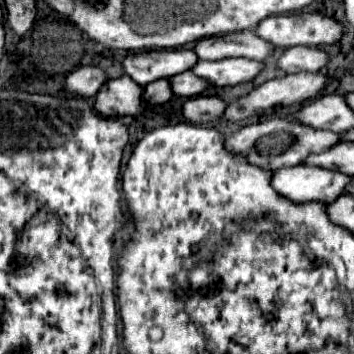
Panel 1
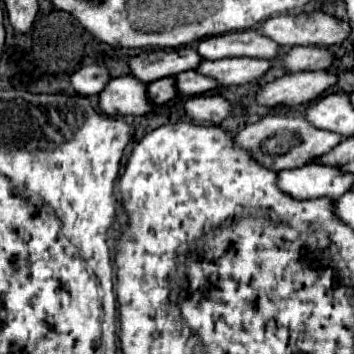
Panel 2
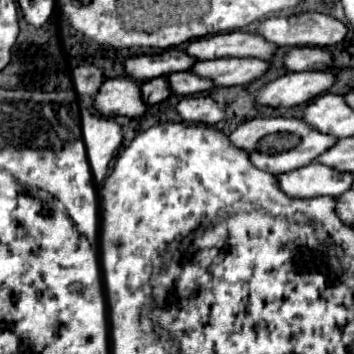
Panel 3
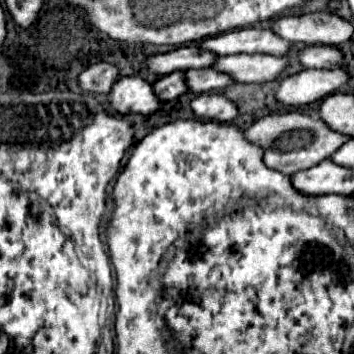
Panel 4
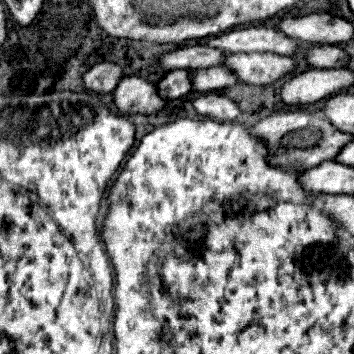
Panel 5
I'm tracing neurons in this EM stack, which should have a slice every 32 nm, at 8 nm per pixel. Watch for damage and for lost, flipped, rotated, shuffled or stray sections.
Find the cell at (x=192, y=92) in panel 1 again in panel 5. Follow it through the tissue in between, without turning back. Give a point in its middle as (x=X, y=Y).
(x=216, y=79)

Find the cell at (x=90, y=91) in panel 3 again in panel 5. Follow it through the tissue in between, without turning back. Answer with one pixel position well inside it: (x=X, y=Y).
(x=102, y=78)

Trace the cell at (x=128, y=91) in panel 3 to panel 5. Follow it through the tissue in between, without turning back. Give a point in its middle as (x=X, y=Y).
(x=134, y=95)

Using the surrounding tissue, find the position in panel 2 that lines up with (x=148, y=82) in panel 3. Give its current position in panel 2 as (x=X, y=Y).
(x=159, y=80)

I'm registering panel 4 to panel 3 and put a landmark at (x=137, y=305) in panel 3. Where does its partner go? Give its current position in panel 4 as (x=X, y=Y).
(x=153, y=302)

